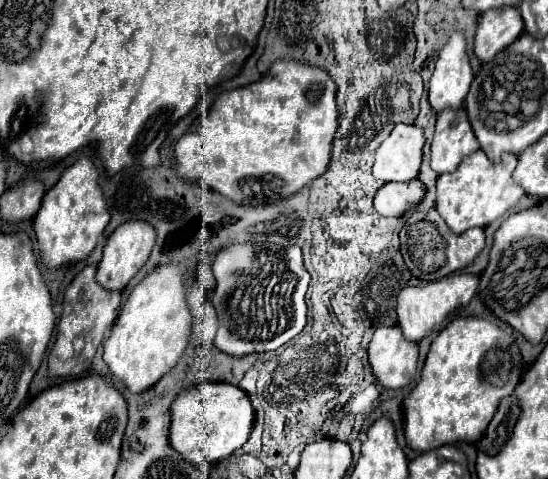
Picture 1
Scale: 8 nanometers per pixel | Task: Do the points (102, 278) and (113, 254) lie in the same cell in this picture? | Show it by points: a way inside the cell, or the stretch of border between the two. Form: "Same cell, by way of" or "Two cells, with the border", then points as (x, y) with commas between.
Same cell, by way of (107, 266)

